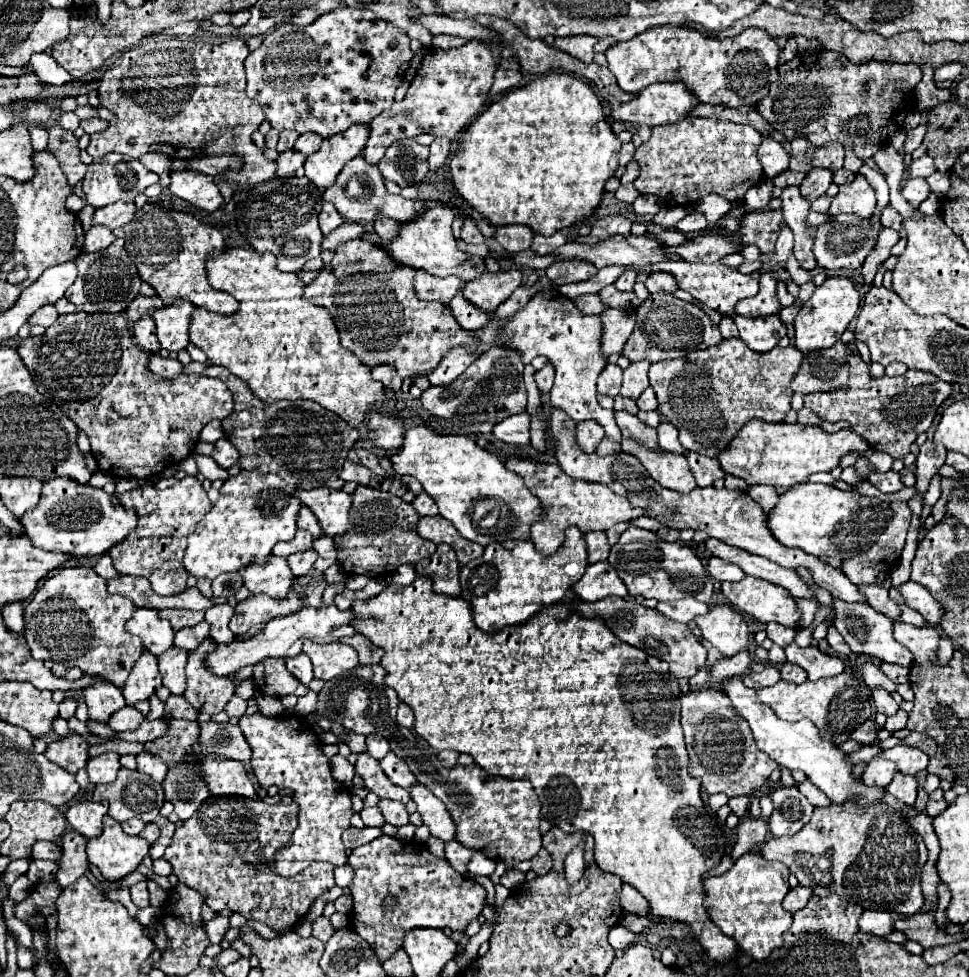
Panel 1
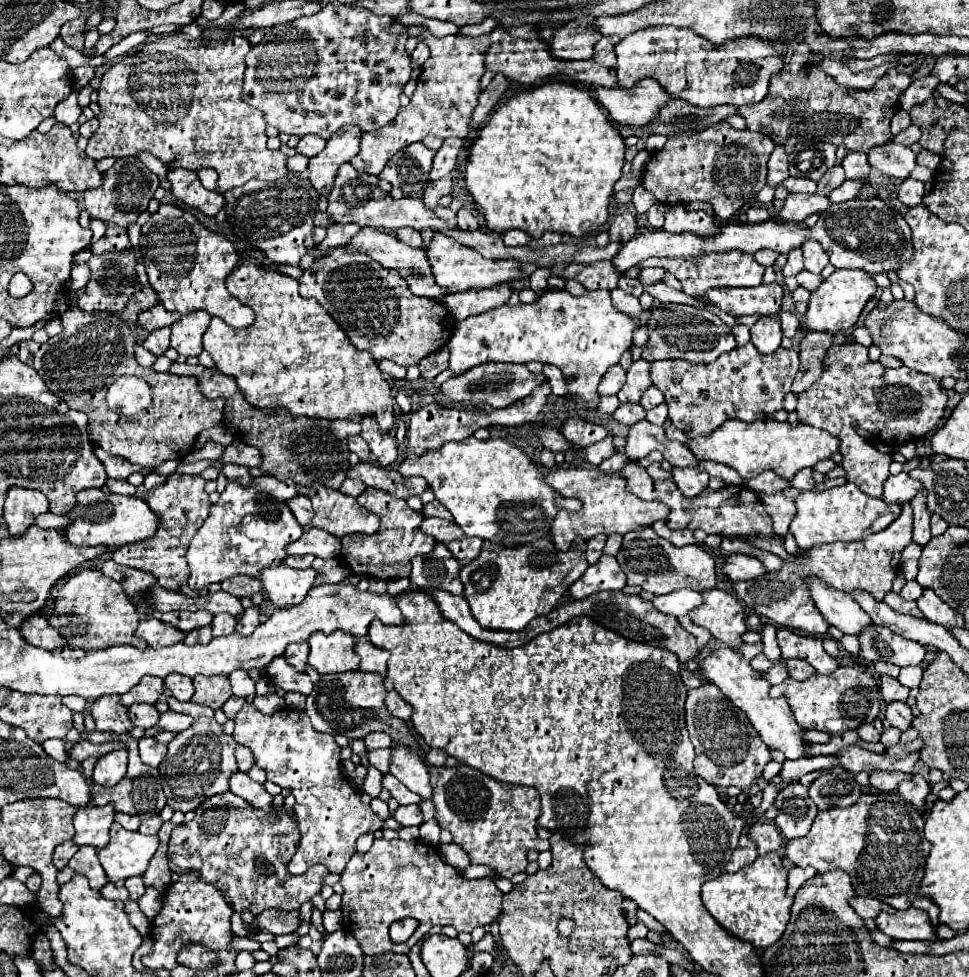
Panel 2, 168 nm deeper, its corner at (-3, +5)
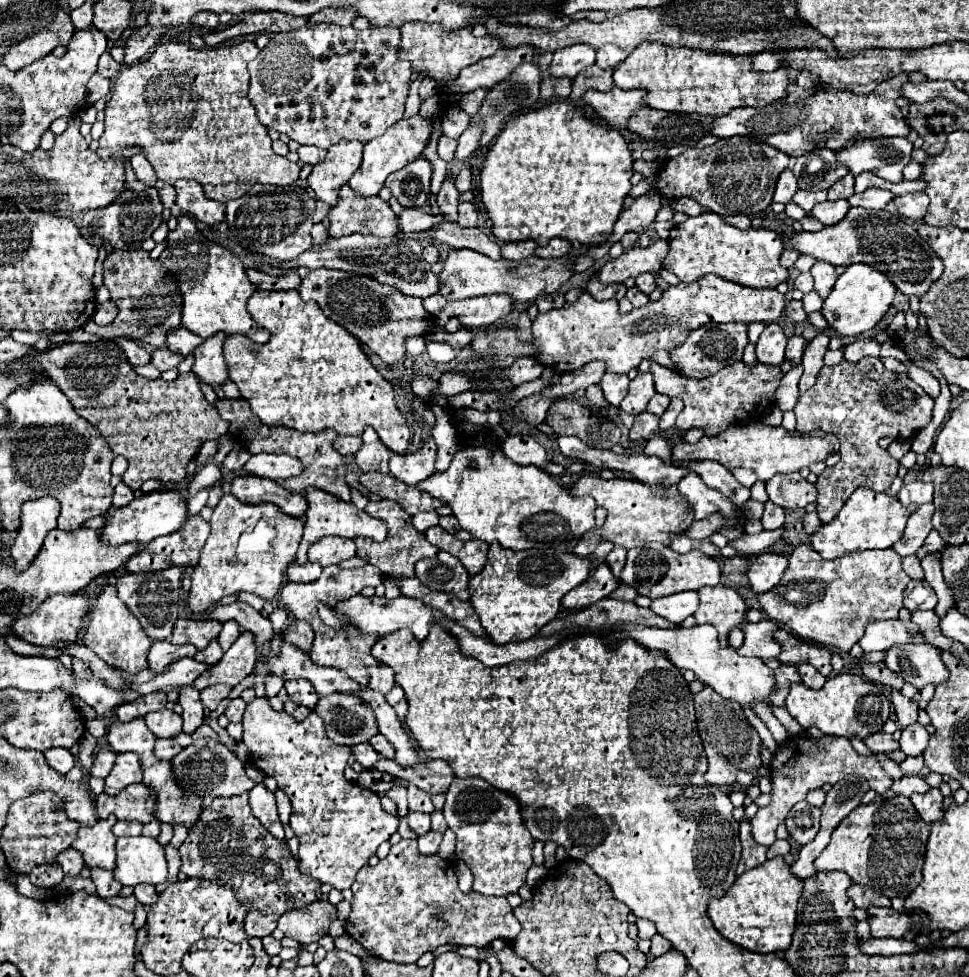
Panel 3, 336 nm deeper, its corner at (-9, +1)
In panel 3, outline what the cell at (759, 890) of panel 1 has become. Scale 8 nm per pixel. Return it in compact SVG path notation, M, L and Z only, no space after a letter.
M782 857L768 859L752 871L744 871L736 877L734 885L720 899L710 899L708 915L714 927L728 941L754 951L754 953L776 953L784 951L792 943L796 925L796 905L804 883L792 877L790 867Z

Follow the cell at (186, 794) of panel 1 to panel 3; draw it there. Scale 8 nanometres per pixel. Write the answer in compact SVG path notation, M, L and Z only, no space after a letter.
M198 739L192 745L184 747L178 757L172 759L172 773L178 781L178 787L184 789L184 793L192 793L196 797L234 797L242 795L248 789L254 787L254 783L244 773L244 763L238 759L234 751L224 747L222 743L214 739Z

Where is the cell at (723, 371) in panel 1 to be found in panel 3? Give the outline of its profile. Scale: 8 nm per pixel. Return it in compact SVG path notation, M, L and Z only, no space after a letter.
M654 361L650 365L650 371L654 375L654 385L658 393L664 393L668 397L678 397L684 401L684 409L676 419L676 427L680 431L702 429L706 437L714 437L724 429L728 429L730 425L754 423L756 419L762 419L764 413L774 405L774 393L784 377L778 365L756 363L754 367L748 367L744 361L726 365L718 373L704 379L684 377L678 371L662 367Z

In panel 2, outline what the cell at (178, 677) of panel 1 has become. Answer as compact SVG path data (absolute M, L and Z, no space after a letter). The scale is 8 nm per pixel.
M172 673L164 679L164 685L172 691L172 695L178 701L190 701L194 695L194 687L192 687L192 679L190 677L180 677L178 673Z

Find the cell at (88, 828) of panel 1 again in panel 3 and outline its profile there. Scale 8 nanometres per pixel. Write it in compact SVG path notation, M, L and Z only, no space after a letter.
M110 815L108 819L98 819L92 827L80 827L78 839L74 841L74 849L78 849L84 855L86 867L104 867L114 869L116 853L116 835L112 833L112 825L116 823L116 817Z

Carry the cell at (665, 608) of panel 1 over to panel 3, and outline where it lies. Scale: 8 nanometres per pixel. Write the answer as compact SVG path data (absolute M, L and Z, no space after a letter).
M682 591L682 593L674 593L672 597L654 599L650 609L656 615L680 625L686 617L696 613L698 605L700 605L700 597L696 591Z

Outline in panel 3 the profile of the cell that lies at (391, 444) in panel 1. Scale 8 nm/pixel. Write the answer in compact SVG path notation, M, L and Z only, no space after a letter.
M366 427L364 429L364 435L362 435L362 449L354 455L356 459L356 465L360 467L362 473L368 473L368 471L380 471L380 473L390 473L388 471L388 461L390 457L394 455L392 451L388 451L384 447L384 443L380 441L378 433L372 429L372 427Z

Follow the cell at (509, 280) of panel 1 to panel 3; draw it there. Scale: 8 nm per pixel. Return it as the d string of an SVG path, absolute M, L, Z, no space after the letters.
M482 295L482 297L472 297L472 299L462 299L462 301L452 301L444 307L442 313L436 315L436 325L444 327L448 317L458 317L462 325L480 329L496 323L504 315L512 311L512 297L506 295Z

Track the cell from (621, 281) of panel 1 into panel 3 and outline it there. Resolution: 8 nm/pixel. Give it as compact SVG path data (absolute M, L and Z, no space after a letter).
M632 287L632 289L628 289L628 293L626 293L626 299L634 305L634 307L642 307L642 305L646 305L648 303L648 295L644 295L644 293L640 293L640 289L638 287Z

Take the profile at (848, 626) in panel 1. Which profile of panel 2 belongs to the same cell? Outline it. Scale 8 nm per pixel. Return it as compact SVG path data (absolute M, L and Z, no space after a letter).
M872 625L868 633L860 633L858 641L862 645L860 657L868 661L886 661L898 667L908 667L908 665L920 665L926 655L926 649L920 643L908 641L892 633L890 629L878 625Z

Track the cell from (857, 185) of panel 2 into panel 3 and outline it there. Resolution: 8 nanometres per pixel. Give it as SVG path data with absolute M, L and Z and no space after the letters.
M866 189L864 193L854 193L848 203L852 207L864 207L864 209L884 209L886 203L892 199L894 195L890 191L884 189Z

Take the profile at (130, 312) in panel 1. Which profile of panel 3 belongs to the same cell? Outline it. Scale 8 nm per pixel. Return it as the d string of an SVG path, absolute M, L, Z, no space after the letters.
M178 327L178 329L170 329L170 333L166 335L166 345L182 355L188 355L192 353L198 345L202 343L202 337L198 337L196 333L190 333L188 329L184 327Z

